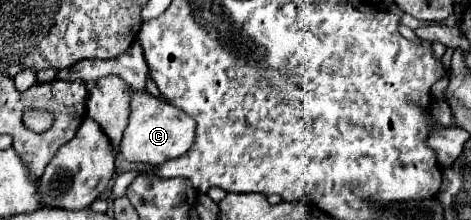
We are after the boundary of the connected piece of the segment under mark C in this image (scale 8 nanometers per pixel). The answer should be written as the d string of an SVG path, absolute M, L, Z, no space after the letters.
M133 93L131 99L131 115L129 125L123 133L119 151L127 161L133 163L147 163L147 165L163 165L175 157L185 155L193 141L195 141L195 127L197 123L185 111L149 95L149 93Z

